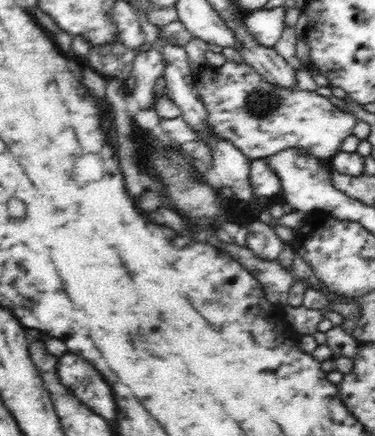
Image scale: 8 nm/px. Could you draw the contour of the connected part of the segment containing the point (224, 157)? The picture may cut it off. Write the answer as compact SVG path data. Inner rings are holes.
M213 135L206 140L212 152L213 180L219 186L231 188L239 200L249 201L254 192L249 182L251 159L248 159L233 143Z

